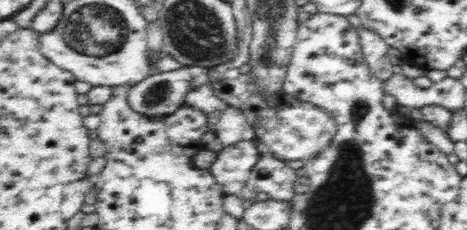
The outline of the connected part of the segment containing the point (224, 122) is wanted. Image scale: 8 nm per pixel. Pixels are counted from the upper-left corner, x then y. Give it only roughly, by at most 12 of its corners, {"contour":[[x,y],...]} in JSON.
{"contour":[[229,105],[214,132],[224,147],[256,137],[243,111]]}

